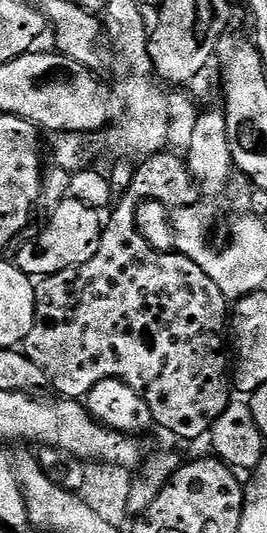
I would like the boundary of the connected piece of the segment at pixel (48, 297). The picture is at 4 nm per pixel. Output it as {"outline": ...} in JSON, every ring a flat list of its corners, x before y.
{"outline":[[166,150,164,152,157,152,153,156,146,156,144,159,140,161,141,164,137,169,133,172,133,177,129,180,129,189,125,192,125,197,122,198,121,201,118,202,117,205,113,208,113,213,110,216,107,216,107,219,104,221,102,230,101,230,101,241,99,242,99,250,95,254,95,258,91,258,91,262,87,262,86,264,82,264,80,268,76,269,76,271,70,270,67,272,60,272,59,274,55,274,54,276,42,279,40,283,36,285,37,289,37,301,35,302,35,322,31,326,31,334,27,334,27,338,25,339,25,343,23,345,23,351,27,358,31,358,31,362,35,362,35,366,39,366,39,370,43,370,43,374,45,375,46,381,51,385,53,384,53,388,58,397,64,398,66,400,79,400,84,401,85,396,94,388,99,382,103,382,104,380,121,380,127,386,131,386,131,390,135,390,139,395,143,398,143,402,147,402,147,406,151,410,151,414,153,415,153,423,159,429,166,428,167,431,170,432,173,436,178,436,181,440,197,440,200,438,208,437,213,423,215,422,215,418,219,418,219,414,223,414,223,410,227,410,227,406,229,405,229,401,231,399,231,360,227,355,227,321,231,316,231,304,230,301,225,297,223,293,219,290,219,286,215,286,215,282,211,282,211,278,207,278,206,276,201,275,201,268,199,266,195,266,195,262,191,262,185,256,177,255,177,254,166,254,164,252,157,252,152,246,145,241,145,239,137,234,137,208,142,202,145,200,154,200,155,202,163,202,166,208,170,210,176,210,179,208,192,208,198,202,197,199,202,199,203,193,197,183,196,180,193,179,193,175,189,173,189,165,186,163,184,159,181,160,177,156,172,156,172,151]]}

